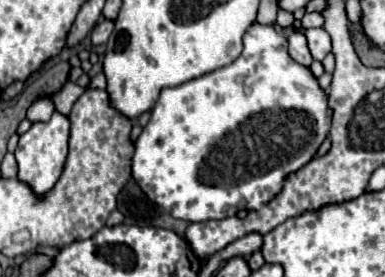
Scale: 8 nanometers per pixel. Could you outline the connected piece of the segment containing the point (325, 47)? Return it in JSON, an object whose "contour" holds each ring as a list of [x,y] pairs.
{"contour":[[[305,29],[303,35],[307,37],[309,51],[315,61],[323,61],[325,55],[331,51],[331,39],[325,29]]]}

